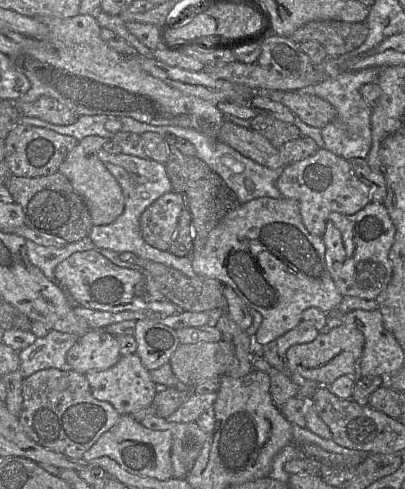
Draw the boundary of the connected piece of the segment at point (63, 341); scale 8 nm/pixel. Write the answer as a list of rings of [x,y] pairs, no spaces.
[[[50,330],[44,337],[37,337],[33,344],[19,351],[19,371],[23,378],[48,368],[71,370],[66,362],[66,353],[78,338],[75,334],[55,330]]]

